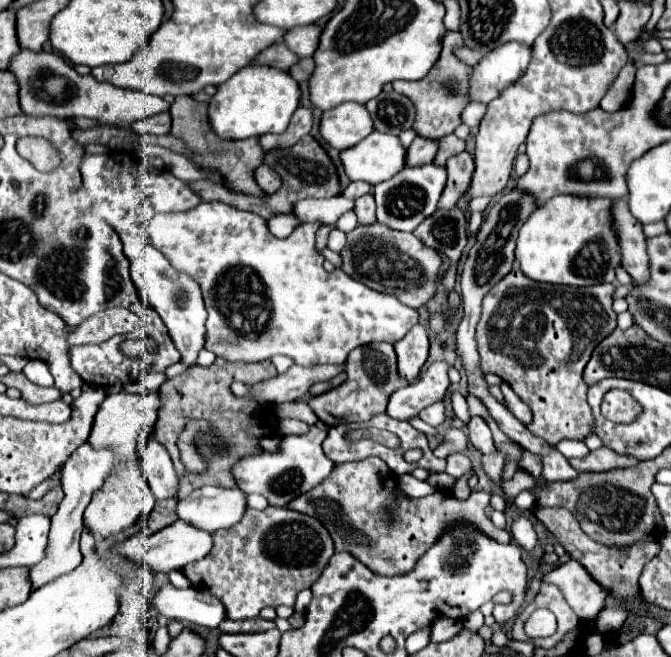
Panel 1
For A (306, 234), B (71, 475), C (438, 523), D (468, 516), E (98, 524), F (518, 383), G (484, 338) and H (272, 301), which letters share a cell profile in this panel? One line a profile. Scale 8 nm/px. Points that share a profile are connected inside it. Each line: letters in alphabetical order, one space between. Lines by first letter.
A H
B
C D
E
F G

